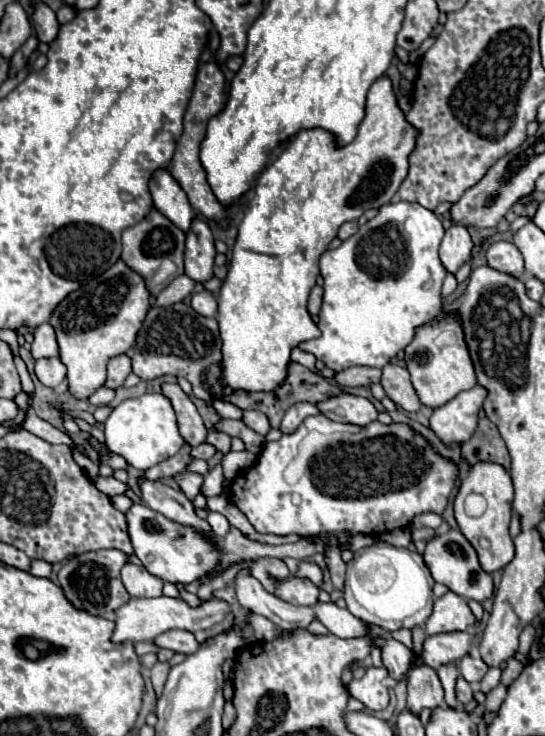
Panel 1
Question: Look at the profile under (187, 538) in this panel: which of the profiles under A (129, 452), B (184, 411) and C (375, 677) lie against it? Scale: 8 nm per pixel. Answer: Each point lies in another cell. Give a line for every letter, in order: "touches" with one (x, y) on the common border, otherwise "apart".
A: apart
B: apart
C: apart

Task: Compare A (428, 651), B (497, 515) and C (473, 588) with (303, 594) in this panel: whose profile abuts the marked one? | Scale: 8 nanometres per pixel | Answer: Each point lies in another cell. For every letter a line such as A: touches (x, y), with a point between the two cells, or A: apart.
A: apart
B: apart
C: apart

